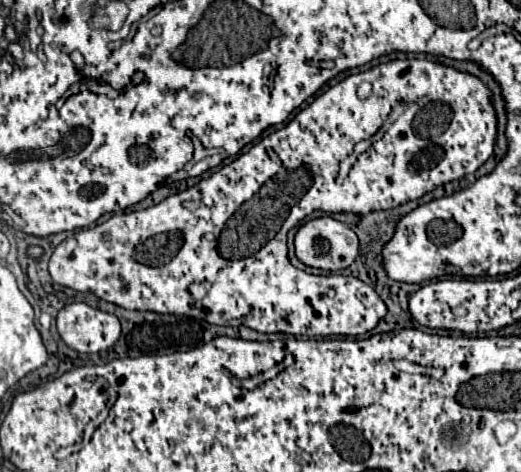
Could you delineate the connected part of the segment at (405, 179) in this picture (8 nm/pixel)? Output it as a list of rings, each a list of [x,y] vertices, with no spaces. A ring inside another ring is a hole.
[[[395,59],[363,73],[349,75],[299,111],[283,129],[273,131],[247,153],[237,155],[231,163],[201,179],[195,187],[169,195],[149,209],[111,215],[105,223],[73,233],[55,247],[49,259],[49,273],[59,285],[83,293],[89,291],[123,309],[203,317],[210,324],[245,325],[259,333],[281,331],[305,337],[365,335],[375,329],[379,319],[387,313],[381,297],[375,289],[351,275],[309,275],[295,269],[287,259],[287,231],[299,225],[315,209],[323,209],[327,215],[365,215],[421,199],[439,185],[475,173],[491,157],[495,137],[497,117],[491,105],[491,93],[477,77],[427,59]],[[365,79],[373,85],[373,95],[359,101],[357,85]],[[399,101],[407,103],[405,111],[389,125],[383,137],[373,141],[373,145],[357,157],[347,179],[337,183],[339,163],[353,153],[353,147],[359,141],[379,133],[387,115]],[[305,159],[319,159],[319,173],[313,173]],[[193,283],[203,283],[207,287],[205,297],[197,303],[189,293]]]

